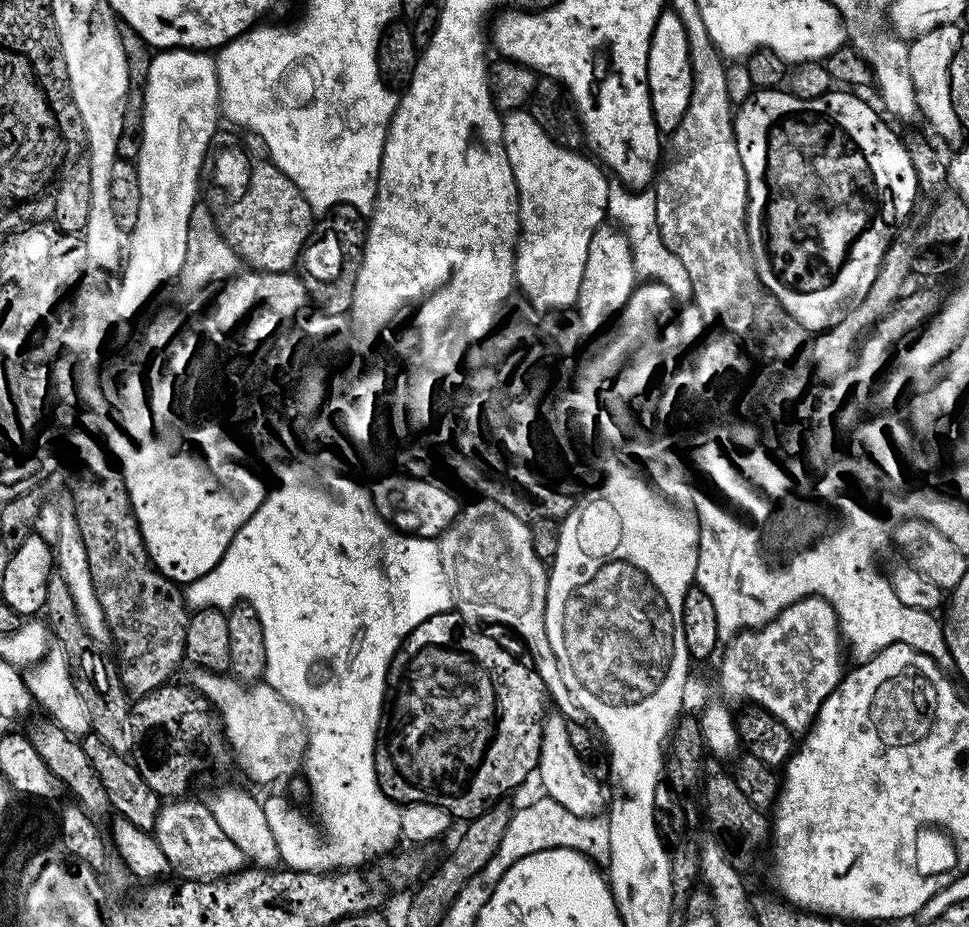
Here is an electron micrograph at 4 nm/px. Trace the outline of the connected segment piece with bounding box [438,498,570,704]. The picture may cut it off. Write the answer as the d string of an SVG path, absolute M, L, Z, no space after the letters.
M476 498L473 504L468 504L459 509L456 519L440 533L438 549L441 568L449 587L452 588L452 599L455 611L460 611L468 620L476 624L501 624L504 628L513 628L522 639L528 643L528 648L536 656L545 656L534 664L535 671L539 672L545 689L557 700L558 703L569 703L566 681L560 675L560 667L556 659L549 654L548 643L544 634L544 599L548 589L548 568L534 552L531 545L531 530L529 521L514 518L510 510L498 506L498 502Z

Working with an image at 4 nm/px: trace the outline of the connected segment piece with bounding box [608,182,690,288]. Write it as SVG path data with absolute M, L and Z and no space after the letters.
M619 182L609 183L608 216L616 219L617 221L613 221L626 233L634 258L634 270L641 281L651 281L652 272L667 272L673 276L676 283L688 288L690 274L686 271L686 266L682 266L678 254L674 254L674 250L670 250L666 242L662 242L662 234L656 221L656 198L651 191L629 188Z

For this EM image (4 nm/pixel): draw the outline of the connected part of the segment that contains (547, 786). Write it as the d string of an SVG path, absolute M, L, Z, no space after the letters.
M549 715L543 721L544 733L540 739L540 762L538 765L538 777L543 795L548 796L558 806L570 810L570 814L579 816L599 817L606 808L606 796L604 800L604 788L600 784L592 781L592 776L588 773L586 765L580 761L580 756L576 753L568 738L568 724L558 717Z

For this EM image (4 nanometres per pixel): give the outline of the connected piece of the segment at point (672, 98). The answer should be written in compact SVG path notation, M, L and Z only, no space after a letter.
M670 10L660 13L652 31L648 55L648 89L654 122L661 133L670 134L682 122L692 93L692 67L686 42L686 30L682 26L682 18L678 18L678 14Z

